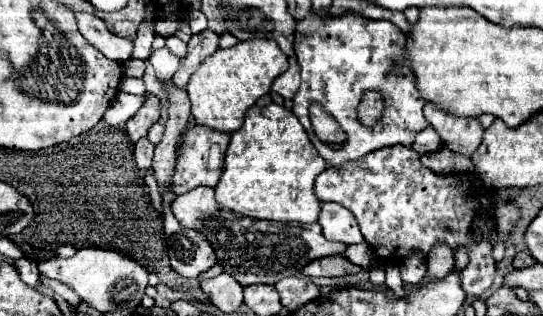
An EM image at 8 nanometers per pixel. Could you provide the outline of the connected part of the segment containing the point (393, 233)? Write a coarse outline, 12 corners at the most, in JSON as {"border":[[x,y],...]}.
{"border":[[408,146],[316,176],[320,202],[356,216],[378,258],[468,246],[464,292],[492,286],[492,246],[520,218],[476,176],[436,174]]}

